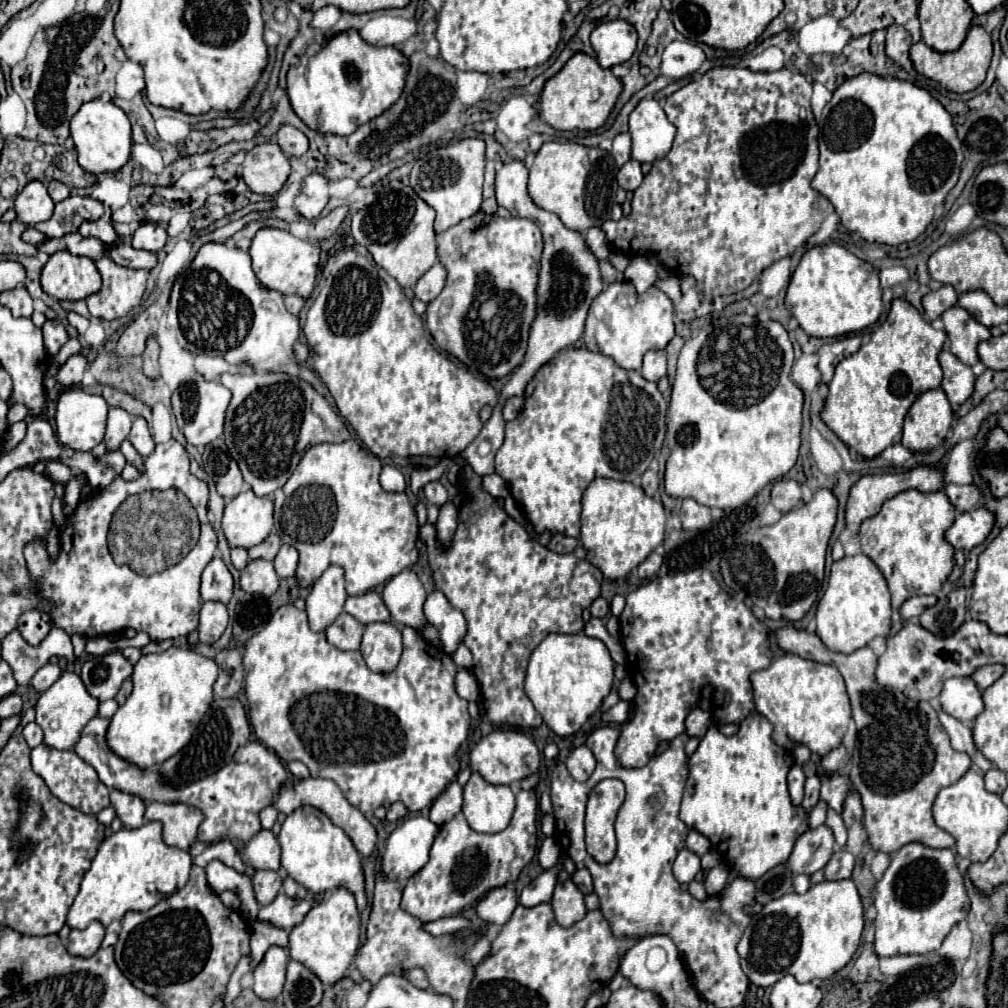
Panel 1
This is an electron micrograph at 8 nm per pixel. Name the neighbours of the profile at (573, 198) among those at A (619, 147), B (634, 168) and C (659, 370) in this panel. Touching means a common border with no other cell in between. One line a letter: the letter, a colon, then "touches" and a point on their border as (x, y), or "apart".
A: touches (614, 159)
B: touches (616, 178)
C: apart

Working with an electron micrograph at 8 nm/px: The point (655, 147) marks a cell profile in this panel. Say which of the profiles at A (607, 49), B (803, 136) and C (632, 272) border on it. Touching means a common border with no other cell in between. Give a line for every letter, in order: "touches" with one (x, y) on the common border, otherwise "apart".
A: apart
B: touches (674, 135)
C: apart

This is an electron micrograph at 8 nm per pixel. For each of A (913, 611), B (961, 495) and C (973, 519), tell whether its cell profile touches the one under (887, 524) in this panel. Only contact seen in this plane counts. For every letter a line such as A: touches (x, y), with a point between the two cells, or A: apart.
A: touches (917, 595)
B: touches (949, 500)
C: touches (944, 533)

